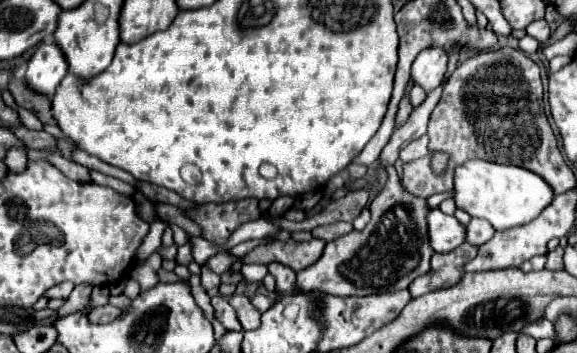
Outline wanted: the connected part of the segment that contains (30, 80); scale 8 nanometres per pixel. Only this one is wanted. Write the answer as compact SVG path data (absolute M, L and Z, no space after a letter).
M44 42L30 58L28 68L24 72L24 82L36 94L52 96L66 74L68 74L68 68L62 52L56 48L56 44Z

